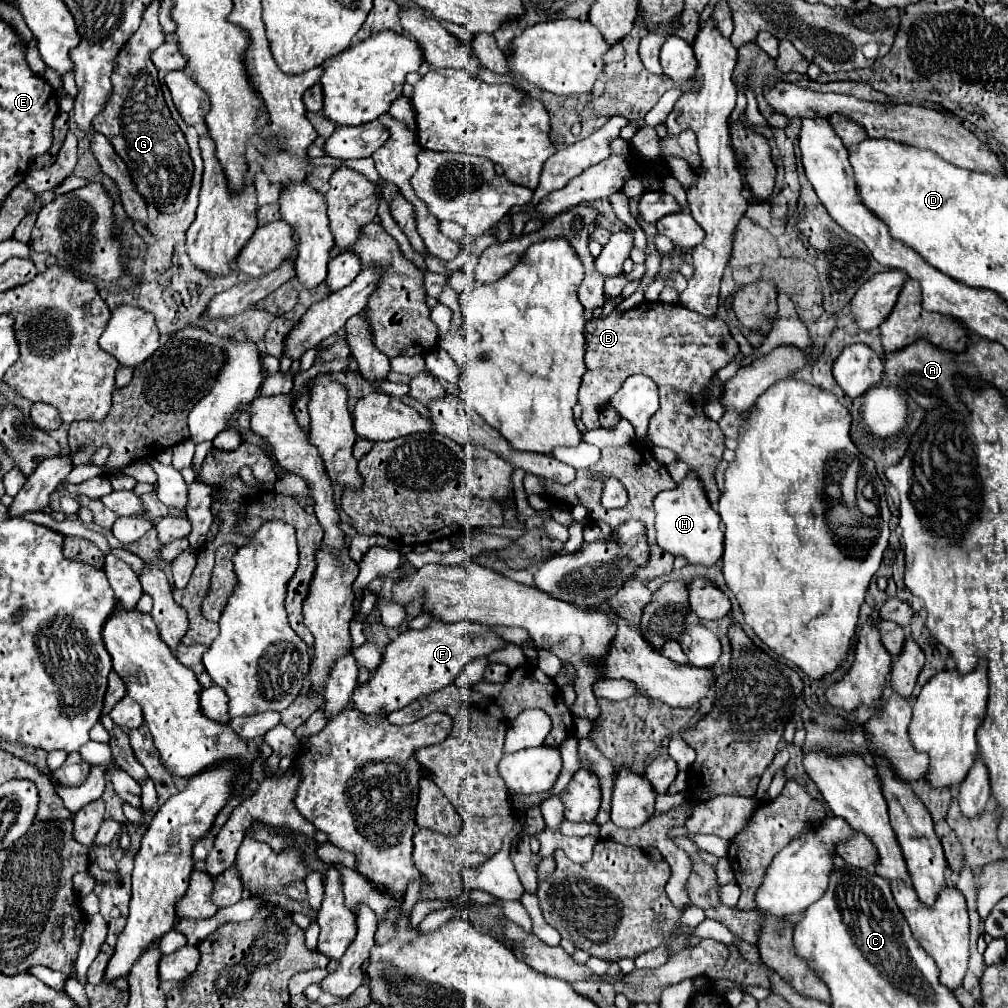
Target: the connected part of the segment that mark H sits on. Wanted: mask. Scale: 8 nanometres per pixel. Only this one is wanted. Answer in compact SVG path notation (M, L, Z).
M695 470L689 474L669 492L661 492L655 498L655 528L657 528L657 542L663 550L671 554L683 554L689 564L705 564L711 566L721 560L723 554L723 526L719 514L711 508L707 494L703 490L701 478Z

